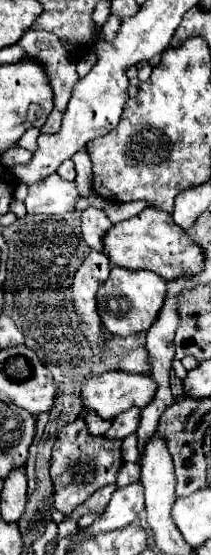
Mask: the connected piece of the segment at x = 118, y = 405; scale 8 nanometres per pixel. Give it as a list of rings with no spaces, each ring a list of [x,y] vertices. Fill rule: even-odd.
[[[114,370],[88,378],[82,384],[80,400],[82,400],[82,410],[94,410],[102,420],[112,420],[114,416],[118,416],[122,410],[128,410],[130,406],[138,406],[138,408],[148,406],[150,400],[154,398],[154,392],[156,392],[156,384],[150,378],[146,378],[146,374],[128,374]]]

